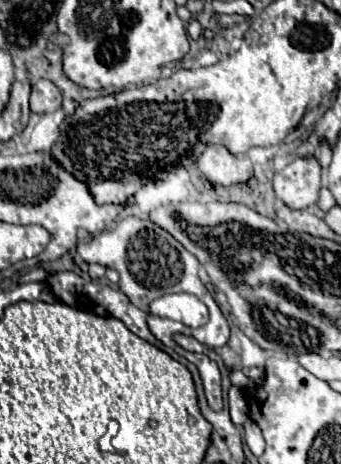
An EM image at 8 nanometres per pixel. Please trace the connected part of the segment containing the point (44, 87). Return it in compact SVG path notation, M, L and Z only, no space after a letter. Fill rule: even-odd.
M37 80L31 86L31 96L29 96L31 112L43 114L43 112L55 112L61 108L61 92L57 86L49 80Z

